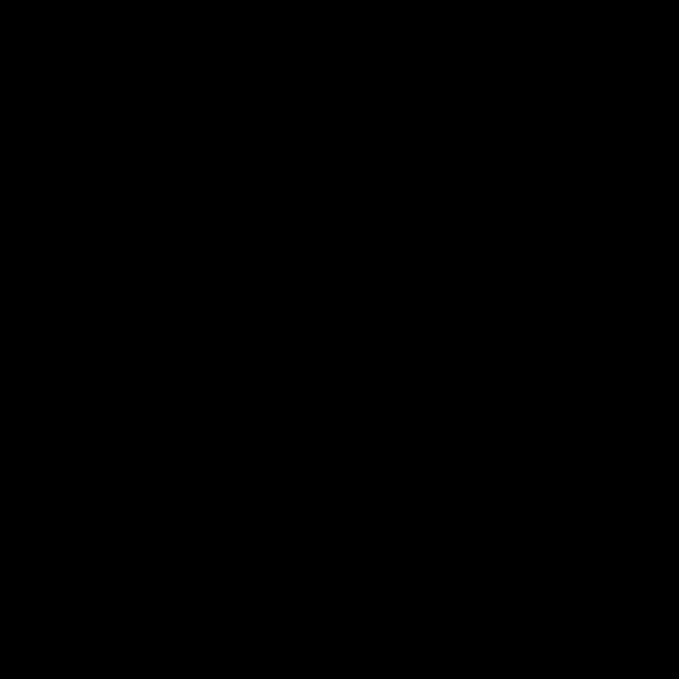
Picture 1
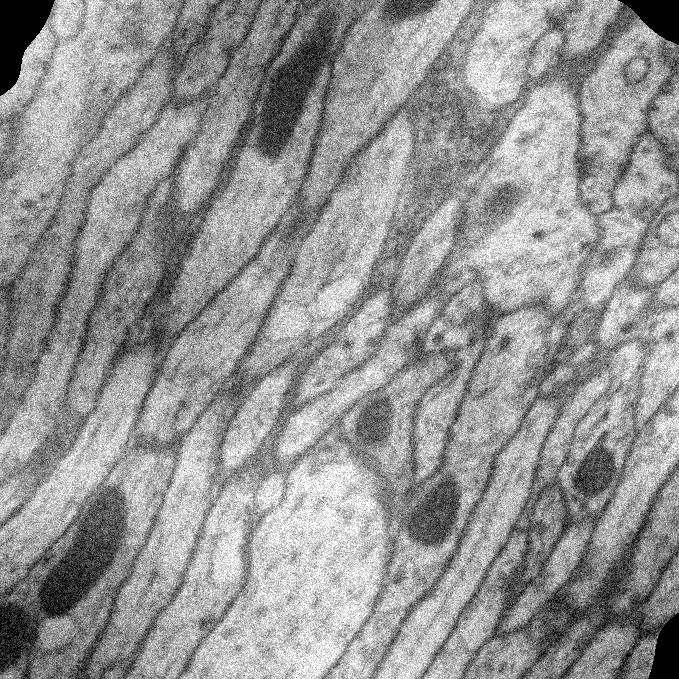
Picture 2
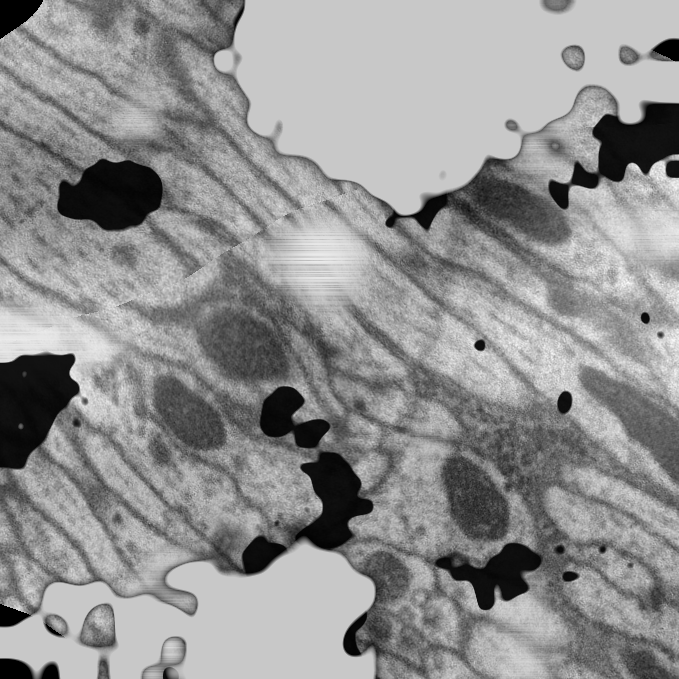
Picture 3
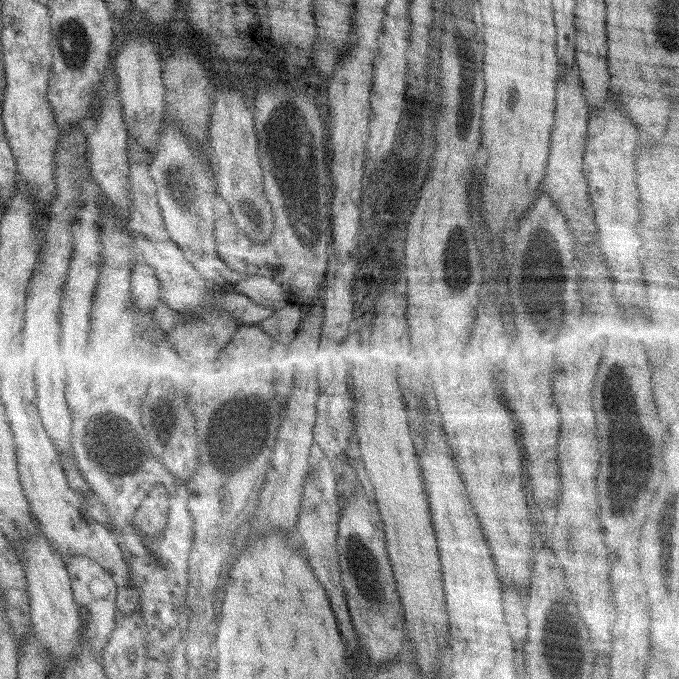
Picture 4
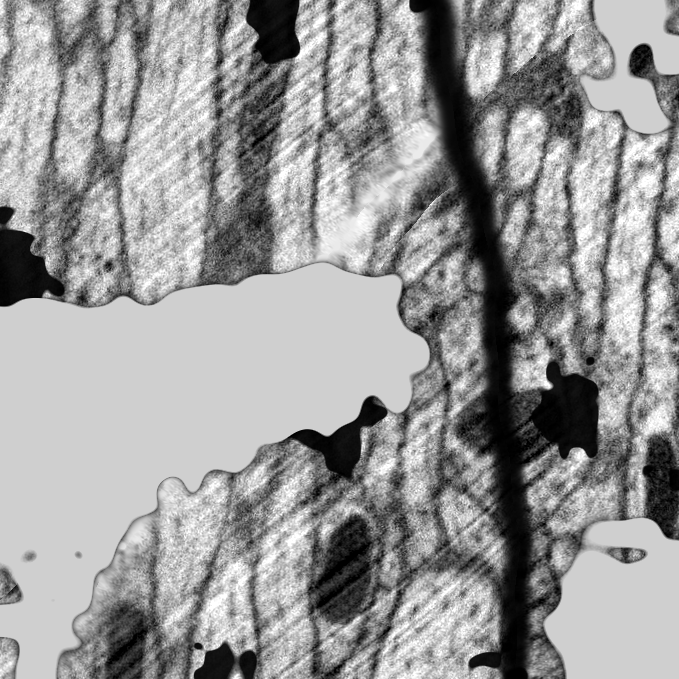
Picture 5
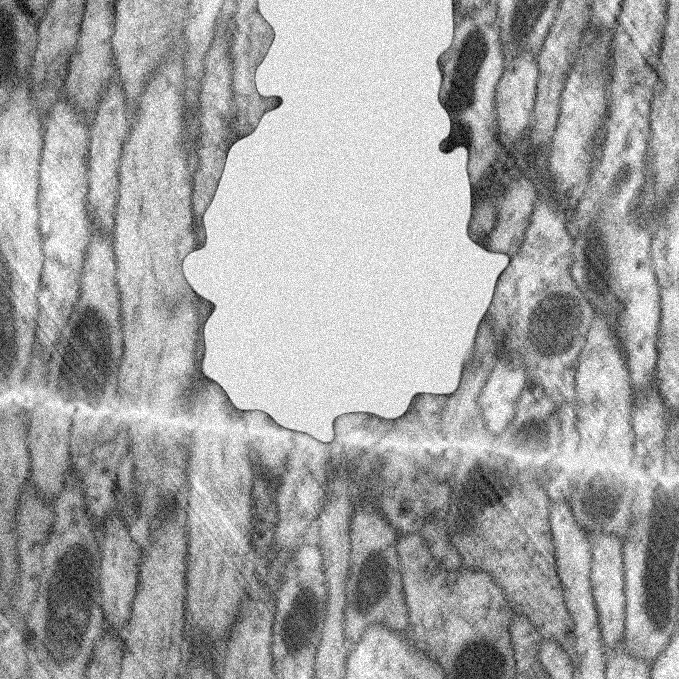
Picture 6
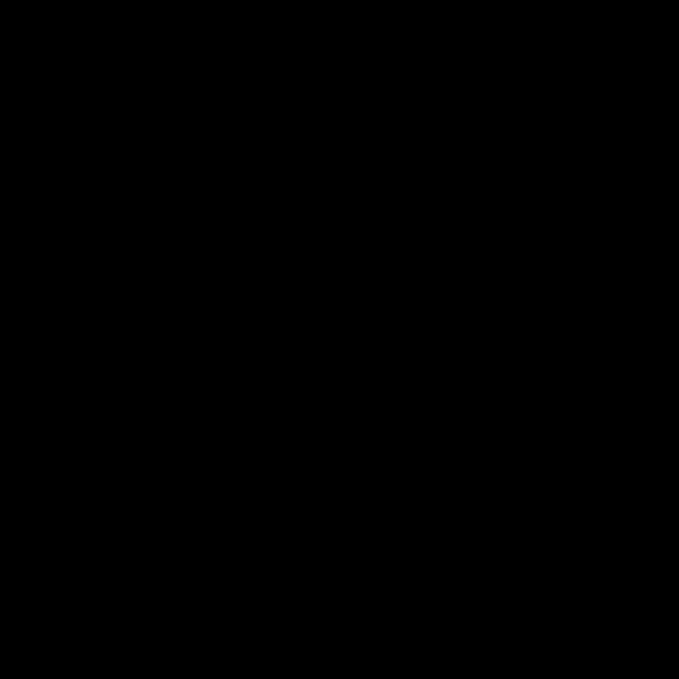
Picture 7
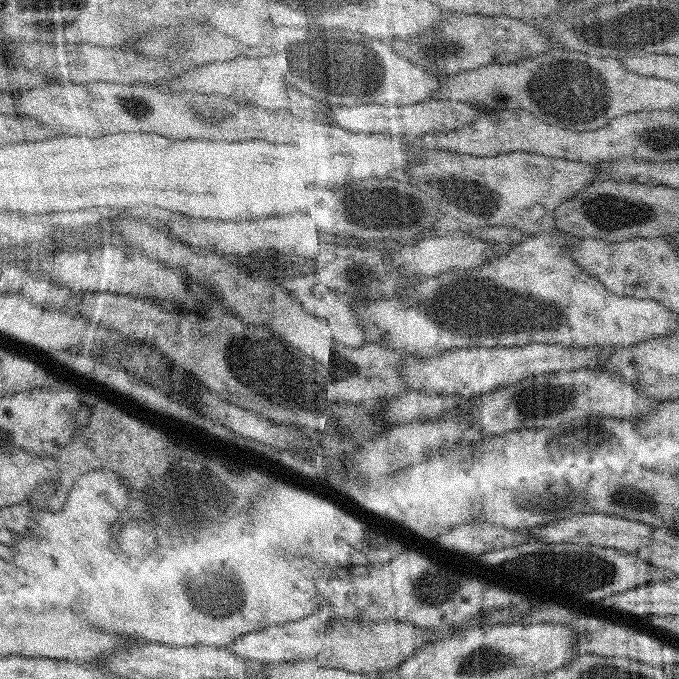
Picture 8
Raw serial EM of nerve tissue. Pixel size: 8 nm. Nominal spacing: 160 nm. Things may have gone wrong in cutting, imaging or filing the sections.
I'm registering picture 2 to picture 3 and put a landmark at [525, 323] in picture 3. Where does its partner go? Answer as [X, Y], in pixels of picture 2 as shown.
[295, 186]

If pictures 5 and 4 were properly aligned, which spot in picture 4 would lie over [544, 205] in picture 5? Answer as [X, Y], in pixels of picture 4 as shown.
[132, 219]

